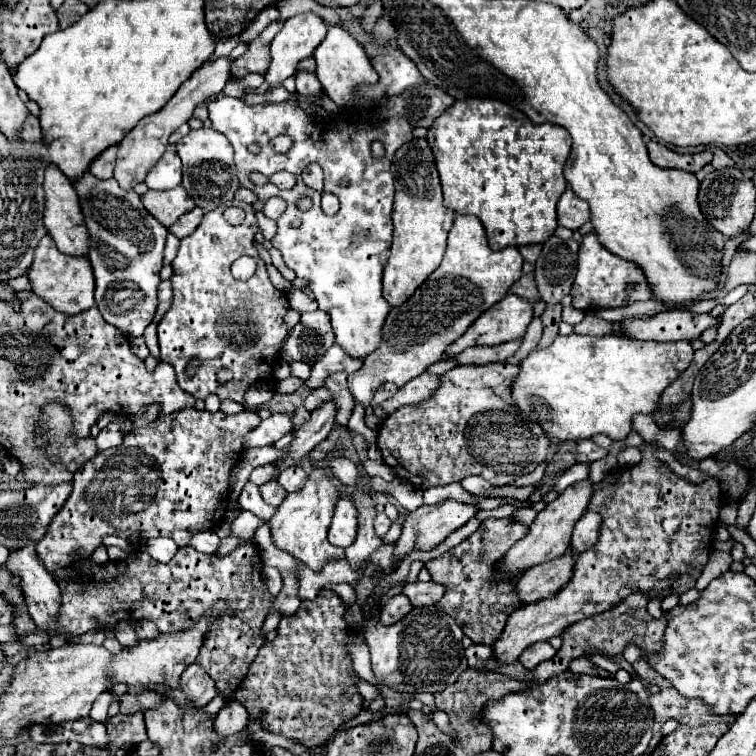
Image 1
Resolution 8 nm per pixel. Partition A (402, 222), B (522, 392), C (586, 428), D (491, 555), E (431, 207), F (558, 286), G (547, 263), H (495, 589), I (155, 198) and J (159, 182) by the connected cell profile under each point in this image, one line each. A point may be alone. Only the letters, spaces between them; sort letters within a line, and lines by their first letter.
A E
B C
D H
F G
I
J

